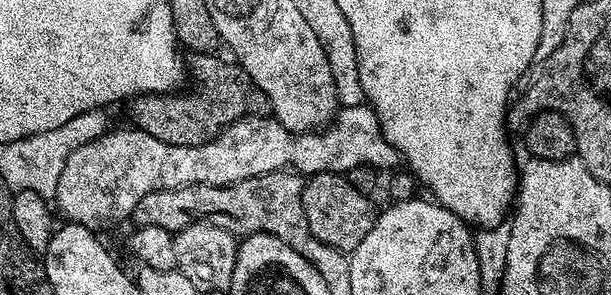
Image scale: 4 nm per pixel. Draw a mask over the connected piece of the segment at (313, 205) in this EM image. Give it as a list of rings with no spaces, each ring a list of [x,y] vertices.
[[[314,173],[305,182],[302,191],[302,209],[309,223],[311,234],[334,247],[339,252],[350,253],[369,235],[378,217],[377,208],[370,196],[357,193],[344,174]]]

